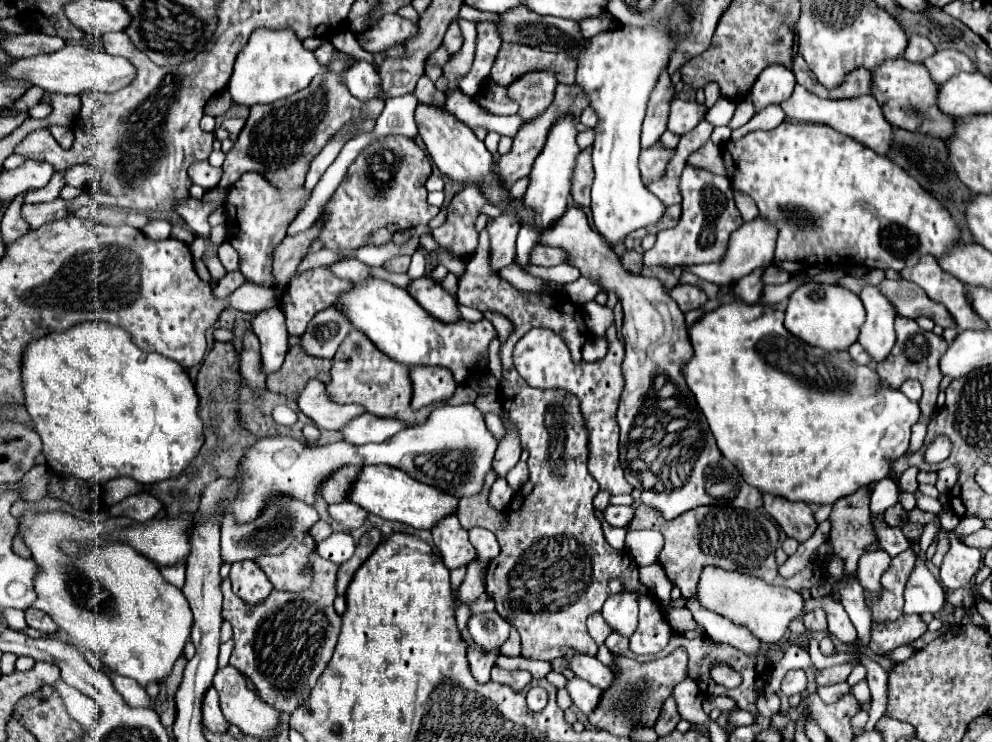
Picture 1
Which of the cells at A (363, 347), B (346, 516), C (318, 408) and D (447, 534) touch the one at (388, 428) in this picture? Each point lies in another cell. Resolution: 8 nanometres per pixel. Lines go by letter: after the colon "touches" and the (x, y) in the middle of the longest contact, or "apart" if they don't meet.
A: touches (385, 417)
B: apart
C: touches (351, 420)
D: apart

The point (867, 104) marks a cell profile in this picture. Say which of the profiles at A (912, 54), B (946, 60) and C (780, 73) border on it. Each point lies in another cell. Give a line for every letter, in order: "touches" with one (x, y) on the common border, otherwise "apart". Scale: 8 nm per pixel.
A: apart
B: apart
C: touches (790, 95)

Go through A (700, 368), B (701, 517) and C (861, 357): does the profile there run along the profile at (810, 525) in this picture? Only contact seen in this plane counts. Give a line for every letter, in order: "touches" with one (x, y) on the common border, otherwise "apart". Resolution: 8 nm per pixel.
A: touches (785, 498)
B: touches (767, 513)
C: apart

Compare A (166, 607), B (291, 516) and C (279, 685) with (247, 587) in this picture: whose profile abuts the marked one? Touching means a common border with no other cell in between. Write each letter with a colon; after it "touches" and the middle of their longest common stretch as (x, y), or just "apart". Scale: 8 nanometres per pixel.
A: apart
B: touches (242, 560)
C: touches (243, 599)

